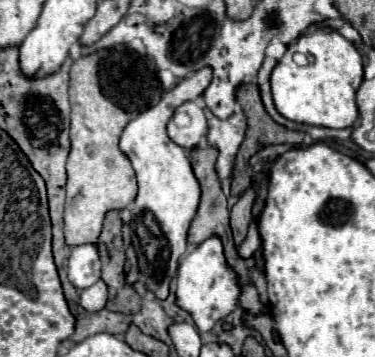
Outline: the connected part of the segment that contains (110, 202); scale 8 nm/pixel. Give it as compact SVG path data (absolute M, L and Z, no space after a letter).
M118 45L110 51L98 51L94 55L88 55L88 57L80 57L78 61L74 61L72 69L70 69L70 105L72 105L72 127L70 127L70 139L72 139L72 149L68 149L68 163L66 159L66 171L68 171L68 185L66 185L66 199L64 205L64 235L66 245L70 247L78 247L82 243L98 243L98 237L100 237L100 231L102 231L102 223L104 223L104 217L108 211L120 211L124 209L128 203L134 201L136 197L136 177L134 177L134 169L130 165L130 161L124 157L124 153L120 151L118 147L118 139L126 127L126 123L130 123L130 119L134 119L140 111L144 111L148 105L154 103L154 97L160 95L160 81L158 81L158 75L156 75L156 67L152 63L150 57L146 55L140 55L124 45Z

